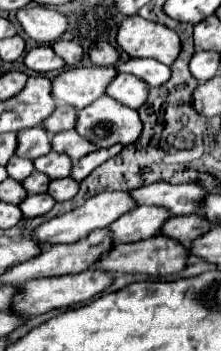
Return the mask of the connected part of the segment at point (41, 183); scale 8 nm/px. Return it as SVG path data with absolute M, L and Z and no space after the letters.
M35 171L33 175L29 175L29 177L23 181L23 187L27 189L27 193L45 193L49 181L51 181L51 179L47 179L47 175Z

